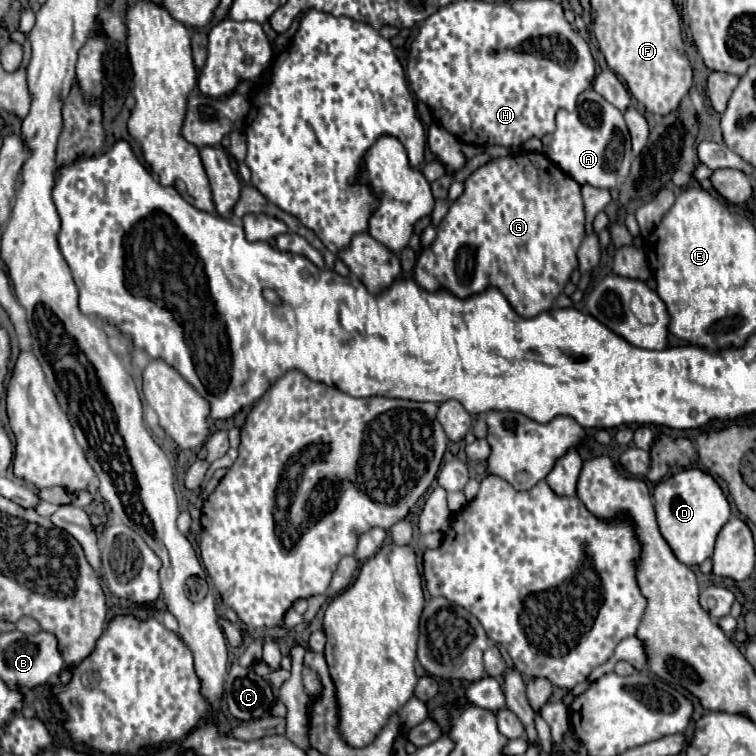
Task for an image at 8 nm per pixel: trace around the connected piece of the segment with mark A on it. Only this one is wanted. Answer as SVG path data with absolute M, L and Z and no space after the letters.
M587 88L577 98L577 108L573 112L557 112L557 128L545 134L543 154L555 162L563 172L573 176L579 184L591 184L595 188L615 188L627 174L631 166L631 136L625 126L623 114L609 104L593 88Z

